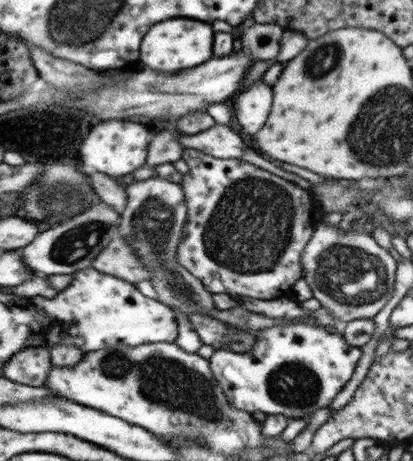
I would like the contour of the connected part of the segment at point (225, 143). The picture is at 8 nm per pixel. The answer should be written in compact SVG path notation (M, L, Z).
M214 125L208 131L202 131L198 135L186 135L180 131L176 135L184 147L200 149L200 151L220 159L242 160L244 149L250 148L240 139L240 135L236 135L228 125Z

